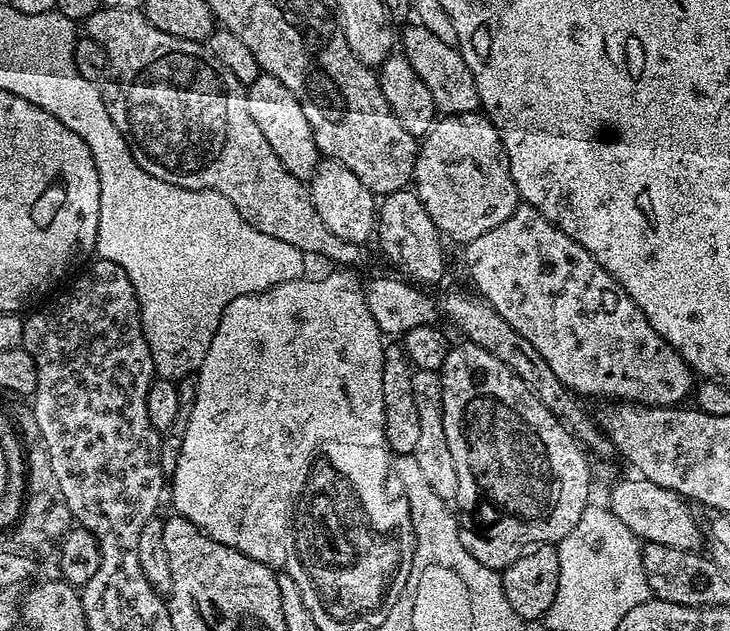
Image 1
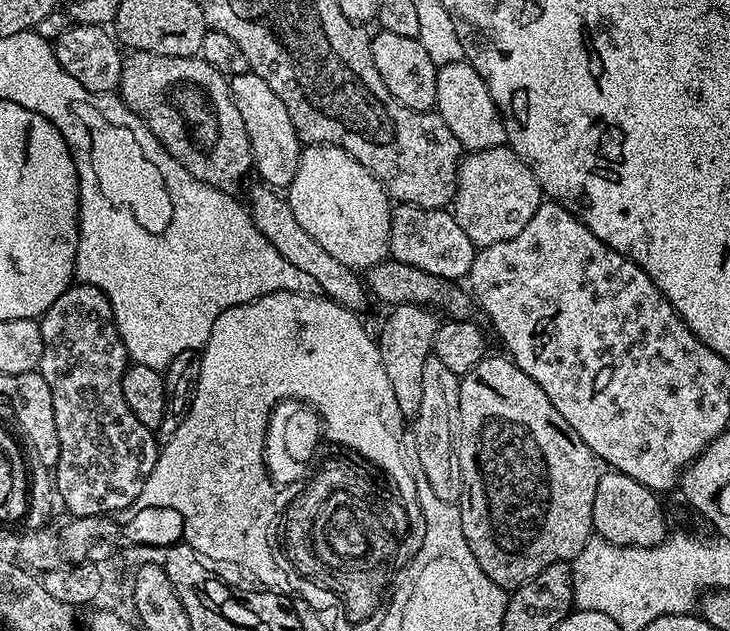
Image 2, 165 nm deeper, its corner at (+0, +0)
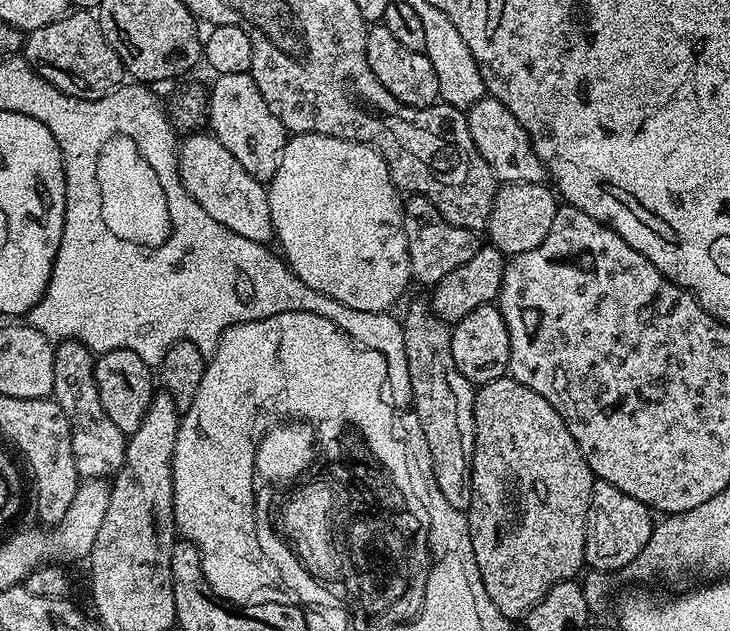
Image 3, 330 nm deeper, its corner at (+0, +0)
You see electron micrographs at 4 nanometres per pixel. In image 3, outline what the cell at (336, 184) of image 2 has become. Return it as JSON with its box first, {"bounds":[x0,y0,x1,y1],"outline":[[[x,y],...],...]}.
{"bounds":[267,132,412,312],"outline":[[[302,132],[293,135],[282,150],[282,158],[278,162],[278,170],[273,174],[271,180],[267,181],[268,201],[270,202],[270,218],[272,219],[272,231],[275,243],[280,243],[279,251],[286,261],[292,273],[306,286],[313,287],[322,294],[342,302],[342,306],[350,306],[350,310],[370,310],[371,312],[387,312],[393,306],[392,303],[407,290],[412,280],[410,270],[410,254],[406,246],[406,230],[404,229],[404,205],[402,193],[390,178],[390,170],[386,162],[380,157],[376,149],[369,144],[354,142],[346,138],[334,138],[317,132]]]}

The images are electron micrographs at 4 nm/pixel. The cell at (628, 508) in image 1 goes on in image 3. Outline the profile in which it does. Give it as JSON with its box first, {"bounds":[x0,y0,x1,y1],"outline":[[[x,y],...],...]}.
{"bounds":[584,480,654,574],"outline":[[[596,480],[592,486],[592,507],[588,521],[588,537],[584,543],[584,562],[591,571],[613,574],[619,568],[635,565],[638,554],[650,542],[654,527],[654,516],[650,509],[638,502],[638,498],[630,498],[630,494],[622,494],[618,486],[610,486],[610,482]]]}

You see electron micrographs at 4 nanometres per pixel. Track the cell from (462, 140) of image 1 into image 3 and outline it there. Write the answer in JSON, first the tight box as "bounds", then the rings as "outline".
{"bounds":[486,183,558,258],"outline":[[[501,183],[496,189],[496,197],[488,215],[486,233],[491,247],[511,258],[526,250],[534,250],[542,246],[542,238],[550,234],[550,226],[554,222],[554,214],[558,200],[553,189],[547,183],[543,184],[506,184]]]}

